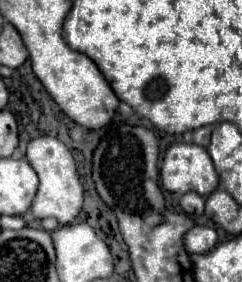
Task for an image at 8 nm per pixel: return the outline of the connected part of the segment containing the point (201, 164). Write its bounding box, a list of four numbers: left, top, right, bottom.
[160,142,218,196]

